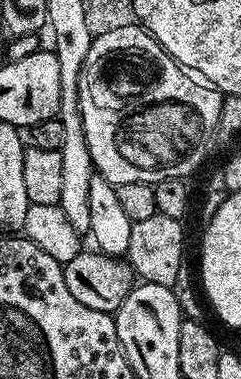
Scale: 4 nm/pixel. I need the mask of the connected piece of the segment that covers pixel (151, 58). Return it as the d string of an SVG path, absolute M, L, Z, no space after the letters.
M132 22L120 26L118 29L108 30L102 36L94 36L91 50L87 50L87 58L83 58L83 70L79 74L79 98L77 101L96 175L103 177L108 184L114 186L123 182L147 182L155 185L167 178L175 178L176 180L189 178L189 175L204 162L205 151L209 148L209 140L211 144L214 139L221 113L222 99L222 93L218 89L208 82L202 82L196 75L190 74L182 68L176 60L172 60L163 50L163 46L159 46L157 39L136 23Z

